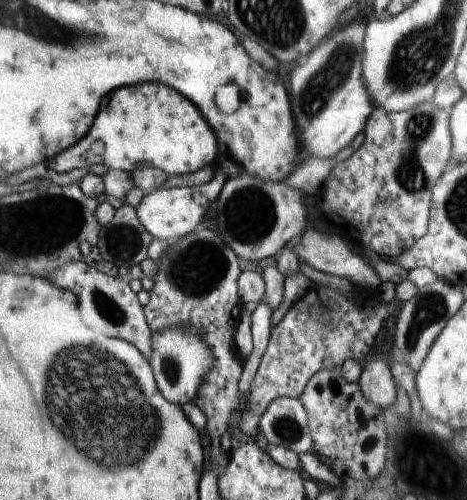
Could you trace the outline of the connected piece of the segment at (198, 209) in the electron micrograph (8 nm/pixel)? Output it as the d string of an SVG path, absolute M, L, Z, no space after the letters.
M215 170L214 177L208 183L169 189L157 188L143 195L137 208L138 219L154 239L176 242L201 227L205 209L211 201L217 199L225 181L224 173Z

